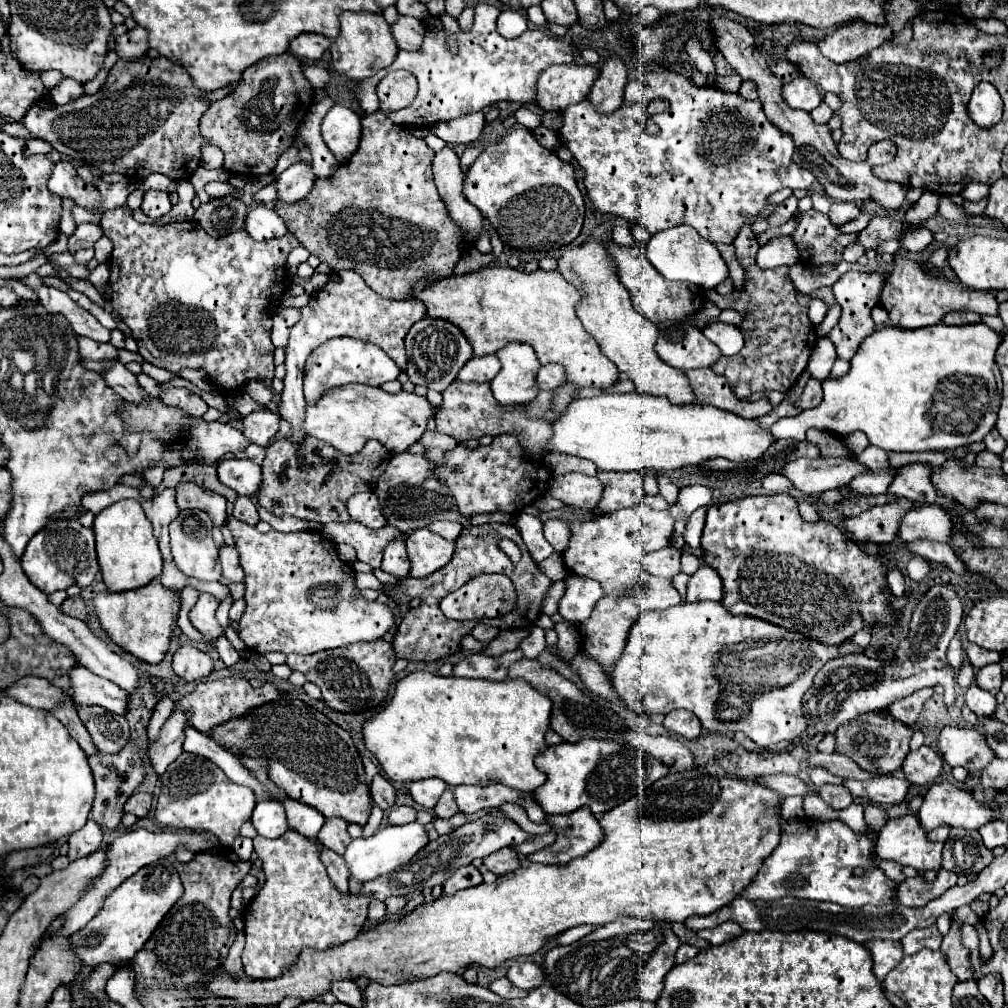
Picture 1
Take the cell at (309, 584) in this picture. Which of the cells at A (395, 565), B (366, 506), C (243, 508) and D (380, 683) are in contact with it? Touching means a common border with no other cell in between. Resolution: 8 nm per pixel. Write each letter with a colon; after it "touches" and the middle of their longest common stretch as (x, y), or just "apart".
A: apart
B: apart
C: touches (243, 521)
D: touches (334, 647)

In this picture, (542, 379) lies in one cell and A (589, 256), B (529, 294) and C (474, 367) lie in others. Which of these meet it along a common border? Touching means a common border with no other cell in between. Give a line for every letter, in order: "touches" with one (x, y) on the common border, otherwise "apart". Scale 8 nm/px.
A: apart
B: touches (559, 365)
C: apart

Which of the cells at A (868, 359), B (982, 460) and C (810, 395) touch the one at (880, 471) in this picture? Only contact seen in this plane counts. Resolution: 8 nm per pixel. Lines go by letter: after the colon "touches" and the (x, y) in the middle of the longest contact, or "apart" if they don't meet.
A: touches (879, 447)
B: apart
C: apart

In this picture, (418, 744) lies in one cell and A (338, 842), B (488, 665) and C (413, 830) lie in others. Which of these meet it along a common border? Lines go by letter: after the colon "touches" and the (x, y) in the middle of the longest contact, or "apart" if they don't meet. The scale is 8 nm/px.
A: apart
B: touches (479, 678)
C: apart

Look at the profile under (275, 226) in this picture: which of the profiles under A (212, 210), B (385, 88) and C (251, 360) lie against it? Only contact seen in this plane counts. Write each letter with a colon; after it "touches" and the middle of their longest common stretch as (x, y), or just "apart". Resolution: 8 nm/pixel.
A: touches (245, 218)
B: touches (280, 217)
C: touches (262, 240)

